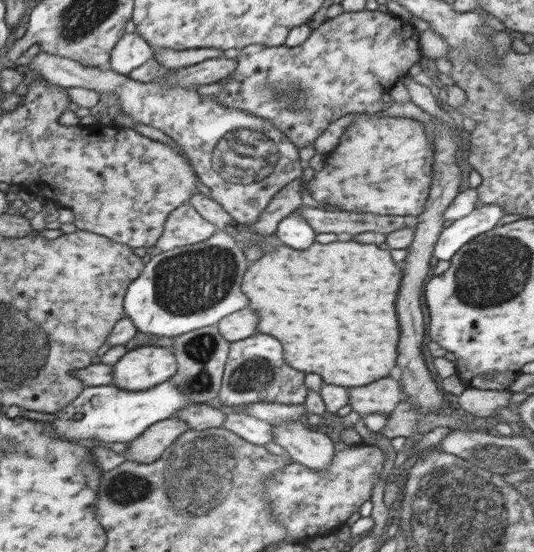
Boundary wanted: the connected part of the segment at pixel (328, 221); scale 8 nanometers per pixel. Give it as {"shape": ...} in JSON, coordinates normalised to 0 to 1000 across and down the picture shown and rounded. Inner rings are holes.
{"shape":[[[577,373],[554,380],[579,402],[590,424],[625,420],[633,428],[665,426],[676,420],[710,420],[728,426],[740,417],[777,413],[783,395],[777,391],[708,391],[669,384],[620,384]]]}

